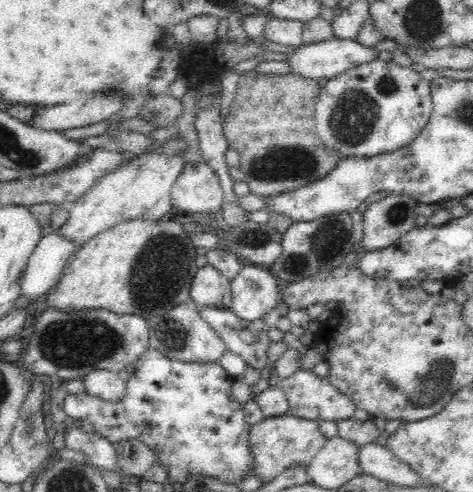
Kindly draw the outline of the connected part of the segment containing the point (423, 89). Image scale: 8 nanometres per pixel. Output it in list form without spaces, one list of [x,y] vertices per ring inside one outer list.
[[[378,58],[328,79],[314,106],[318,138],[342,157],[369,158],[404,148],[422,133],[431,115],[430,83],[412,67]]]

